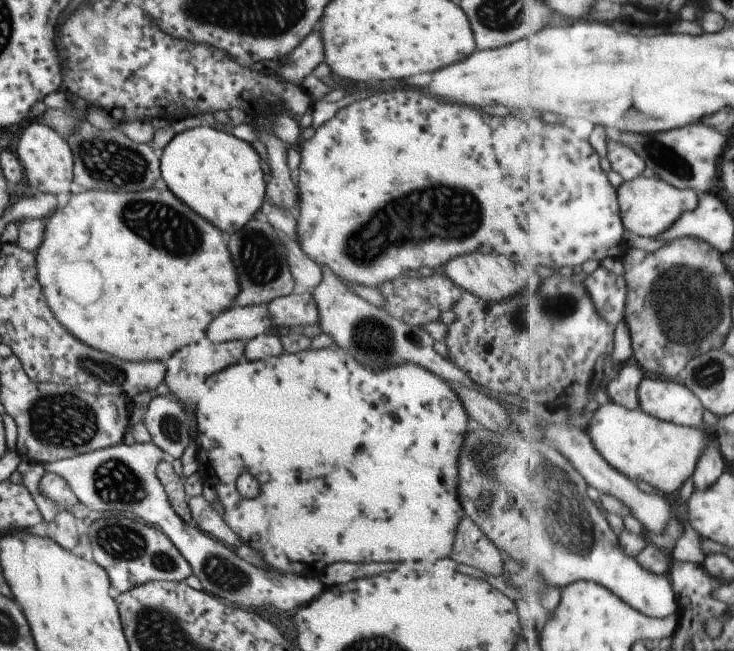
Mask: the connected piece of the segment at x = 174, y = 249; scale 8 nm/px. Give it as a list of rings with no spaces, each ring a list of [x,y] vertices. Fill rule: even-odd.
[[[151,187],[144,191],[84,191],[72,195],[69,201],[53,211],[44,225],[44,231],[36,256],[36,279],[40,284],[42,295],[45,297],[47,306],[51,309],[53,316],[58,320],[66,331],[69,331],[78,341],[97,348],[105,354],[117,357],[124,361],[141,362],[159,361],[165,362],[171,354],[181,351],[181,348],[191,346],[193,342],[201,340],[207,328],[207,322],[223,312],[227,306],[231,306],[239,292],[239,282],[233,264],[229,262],[227,244],[223,242],[223,236],[217,228],[213,228],[208,220],[202,219],[196,212],[185,206],[171,191],[165,188]]]

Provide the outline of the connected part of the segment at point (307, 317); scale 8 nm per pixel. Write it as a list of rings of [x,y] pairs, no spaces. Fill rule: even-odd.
[[[289,294],[277,297],[268,305],[269,318],[275,326],[305,326],[318,322],[318,306],[314,294]]]

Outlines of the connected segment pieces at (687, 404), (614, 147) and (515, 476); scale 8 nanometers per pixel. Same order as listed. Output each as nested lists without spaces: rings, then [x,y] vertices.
[[[644,378],[640,384],[641,409],[658,419],[681,426],[705,428],[704,404],[682,380]]]
[[[608,133],[605,142],[607,144],[607,158],[611,162],[611,169],[617,172],[625,181],[633,180],[645,170],[645,159],[635,152],[634,148],[622,143],[617,134]]]
[[[471,422],[469,428],[471,428],[471,432],[465,434],[463,450],[461,450],[461,458],[459,458],[458,464],[458,473],[460,474],[457,487],[459,504],[464,514],[478,526],[480,531],[498,548],[508,561],[512,561],[512,565],[522,567],[525,575],[534,576],[537,580],[535,590],[540,594],[536,596],[536,599],[547,600],[547,594],[542,593],[551,590],[553,590],[553,593],[557,590],[557,593],[559,593],[570,584],[576,583],[577,581],[588,580],[606,586],[611,592],[620,596],[627,604],[632,605],[632,607],[638,611],[644,612],[647,616],[664,619],[677,612],[679,601],[676,599],[676,592],[675,589],[672,588],[672,581],[669,575],[658,575],[654,572],[649,572],[641,566],[638,557],[629,556],[629,554],[624,551],[624,548],[621,546],[620,535],[617,536],[617,534],[613,532],[613,524],[609,524],[609,512],[605,511],[605,508],[601,506],[598,499],[591,500],[591,498],[589,498],[587,488],[591,486],[585,480],[585,476],[573,466],[573,463],[567,457],[564,457],[559,451],[555,451],[553,447],[546,447],[535,438],[528,441],[524,435],[519,436],[513,434],[513,436],[509,436],[509,433],[507,436],[501,436],[502,432],[491,432]]]

